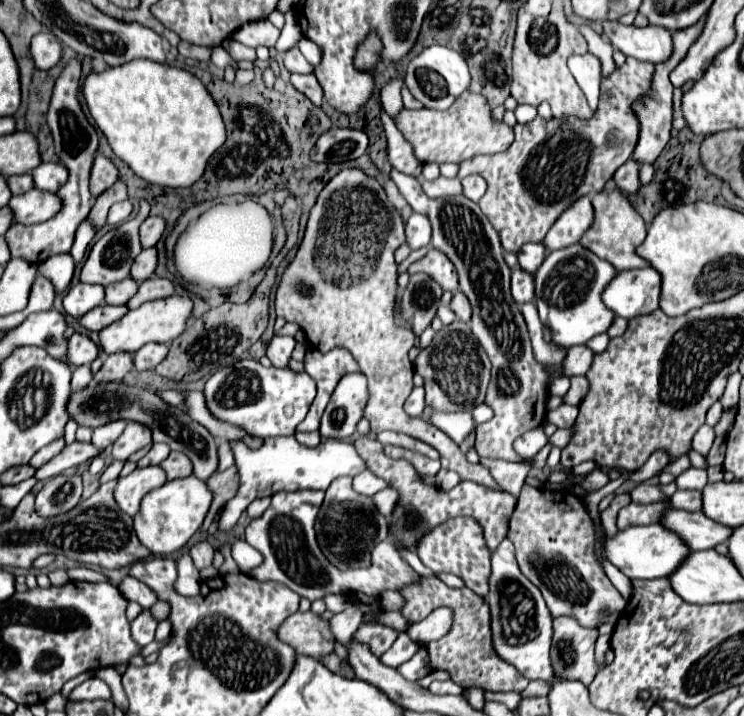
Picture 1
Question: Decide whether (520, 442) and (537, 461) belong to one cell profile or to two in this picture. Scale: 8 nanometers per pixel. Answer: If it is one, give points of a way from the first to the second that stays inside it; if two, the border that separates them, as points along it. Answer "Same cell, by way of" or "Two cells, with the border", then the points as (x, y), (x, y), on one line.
Two cells, with the border (523, 459), (534, 457), (548, 442)

